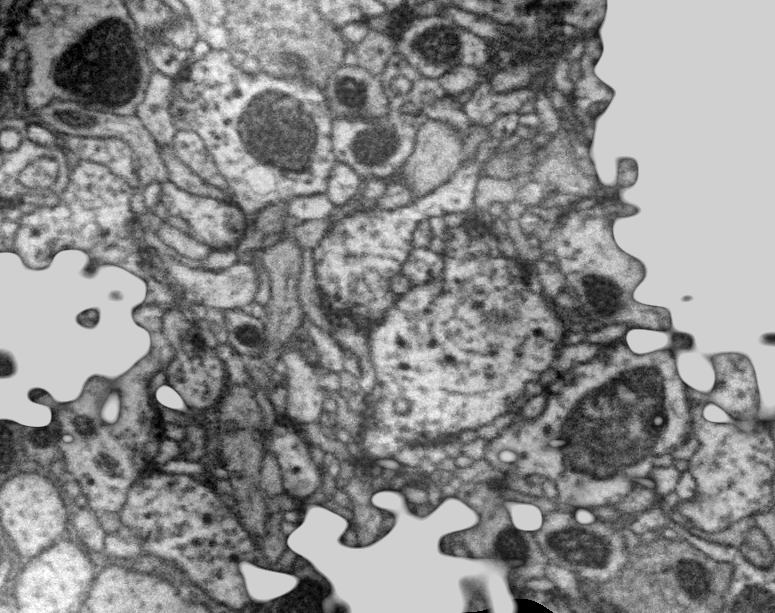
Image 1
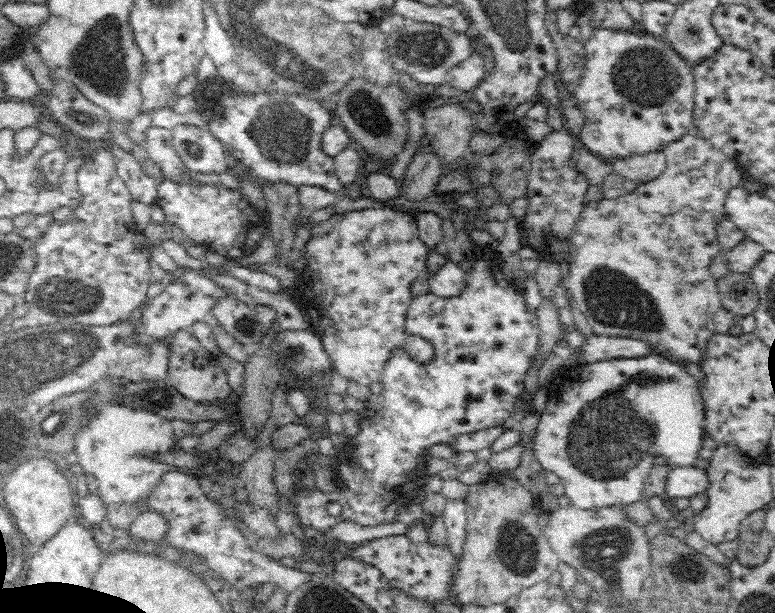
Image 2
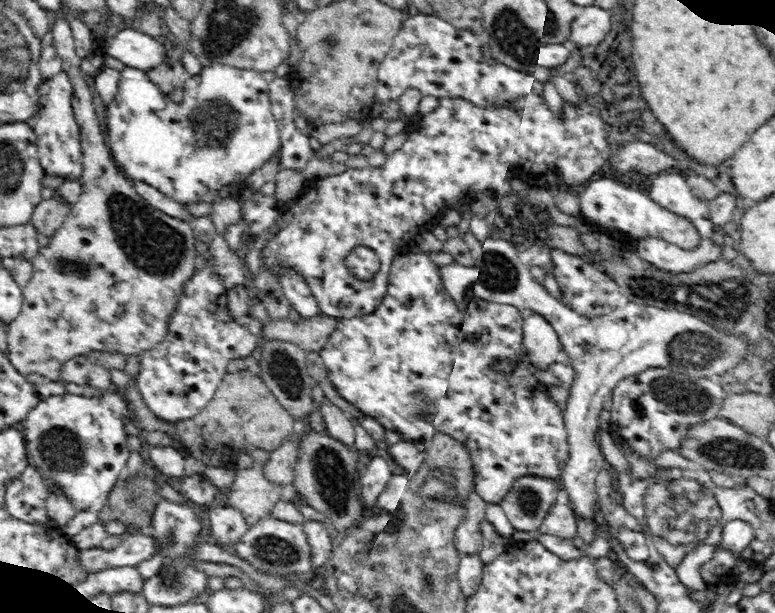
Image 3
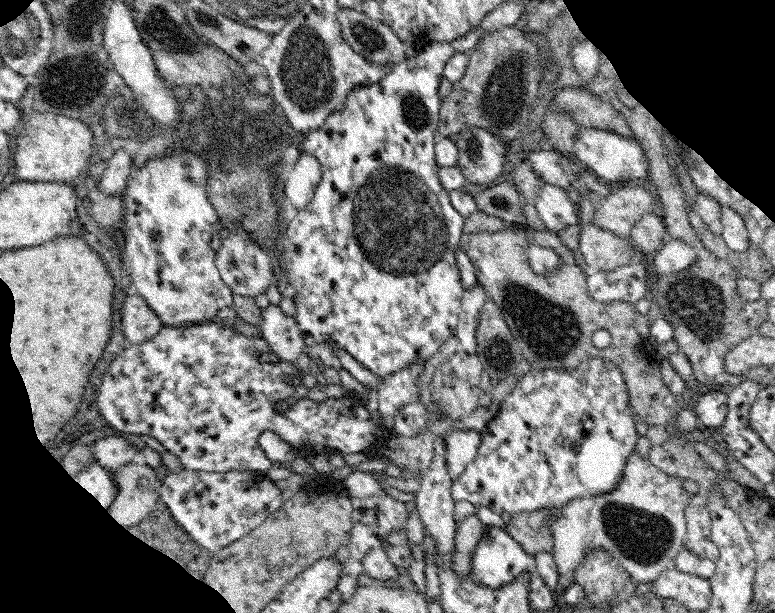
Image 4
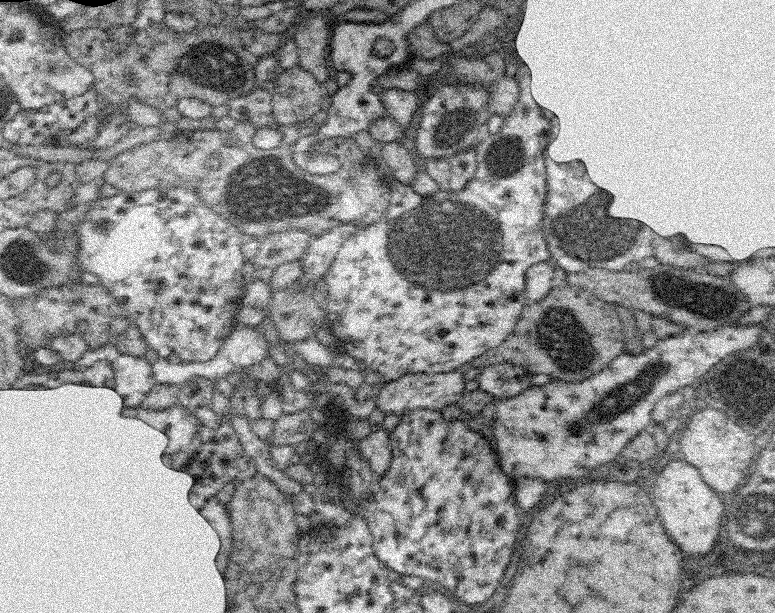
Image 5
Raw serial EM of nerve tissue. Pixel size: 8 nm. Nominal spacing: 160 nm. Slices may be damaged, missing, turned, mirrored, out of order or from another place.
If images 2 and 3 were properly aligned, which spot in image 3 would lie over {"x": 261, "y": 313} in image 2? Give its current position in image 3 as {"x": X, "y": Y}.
{"x": 514, "y": 326}

